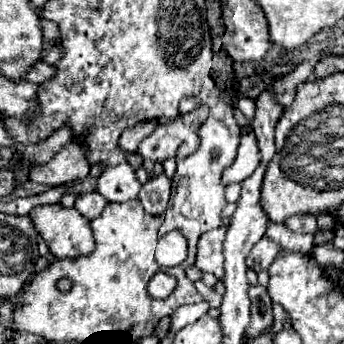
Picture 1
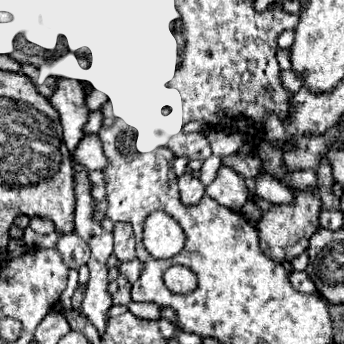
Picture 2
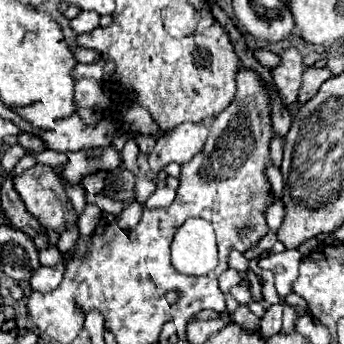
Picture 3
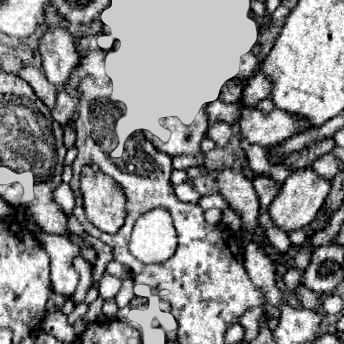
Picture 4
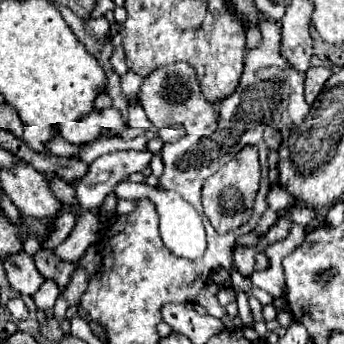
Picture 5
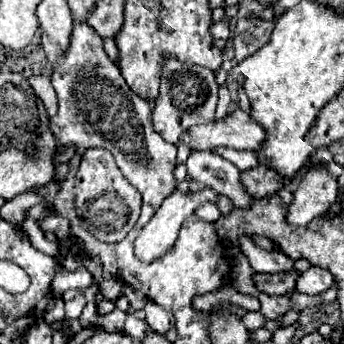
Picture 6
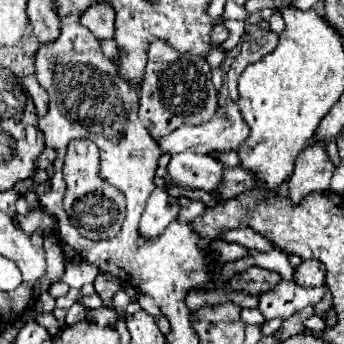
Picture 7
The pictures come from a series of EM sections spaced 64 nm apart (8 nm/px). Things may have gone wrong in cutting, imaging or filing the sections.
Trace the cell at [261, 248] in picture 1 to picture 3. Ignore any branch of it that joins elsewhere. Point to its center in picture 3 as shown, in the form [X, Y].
[283, 264]

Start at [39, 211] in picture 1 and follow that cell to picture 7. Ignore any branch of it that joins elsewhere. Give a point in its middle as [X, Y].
[314, 170]

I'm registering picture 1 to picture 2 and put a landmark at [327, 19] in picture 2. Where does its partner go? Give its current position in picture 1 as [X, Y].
[12, 11]

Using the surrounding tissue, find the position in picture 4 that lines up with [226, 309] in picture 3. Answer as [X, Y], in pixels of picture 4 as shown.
[129, 298]

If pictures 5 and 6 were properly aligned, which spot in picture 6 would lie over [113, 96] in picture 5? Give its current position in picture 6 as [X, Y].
[242, 99]

